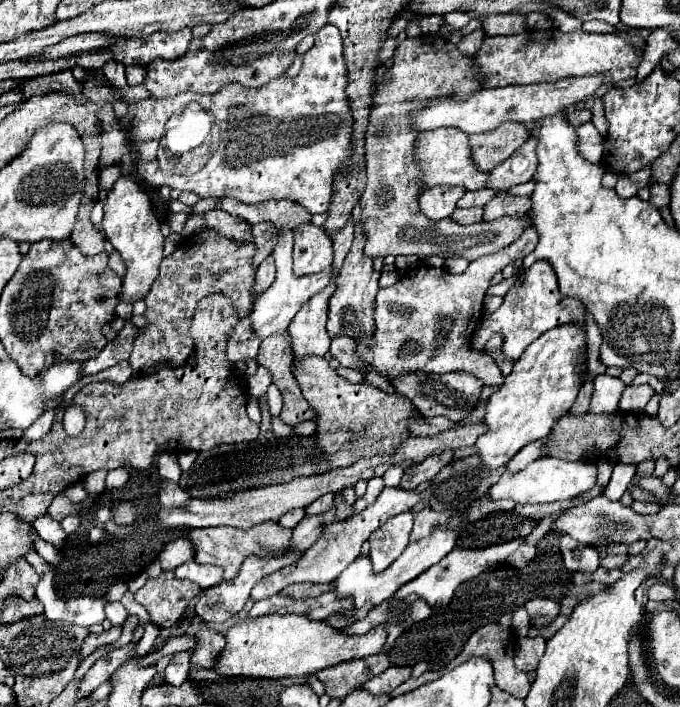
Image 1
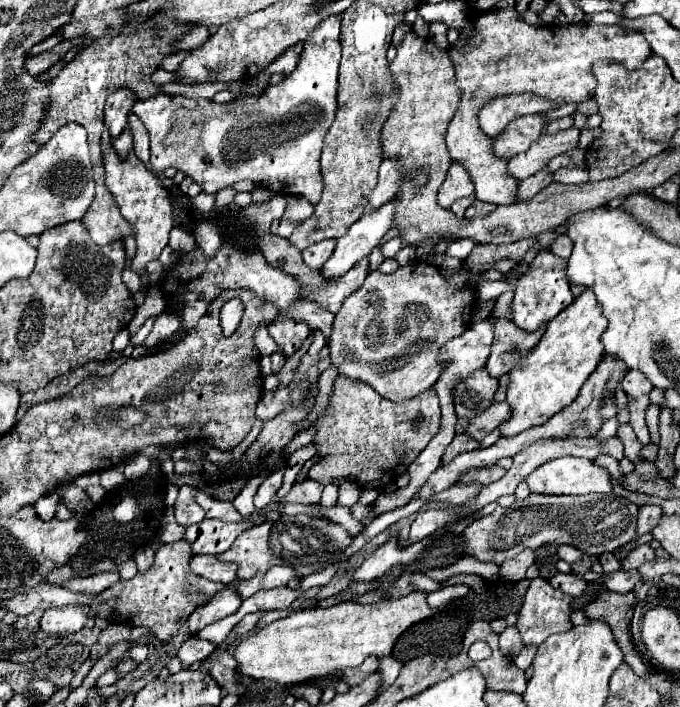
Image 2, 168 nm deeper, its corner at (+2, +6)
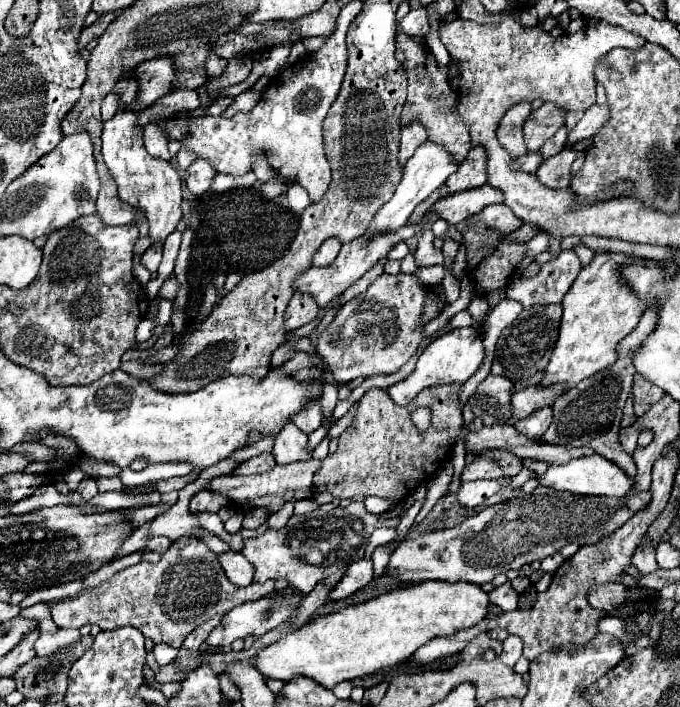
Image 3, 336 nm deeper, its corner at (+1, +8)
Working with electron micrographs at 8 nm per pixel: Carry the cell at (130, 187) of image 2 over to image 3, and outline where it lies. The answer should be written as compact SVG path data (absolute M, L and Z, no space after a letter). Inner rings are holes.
M131 72L125 74L115 86L115 92L119 94L119 110L103 126L103 136L101 136L103 160L119 186L121 200L131 206L143 208L145 216L149 220L151 240L163 242L177 228L177 224L181 220L181 176L179 176L177 168L171 166L171 162L155 158L145 150L143 128L137 126L139 112L127 110L127 106L131 102L135 102L135 90L139 90L139 88L135 86Z

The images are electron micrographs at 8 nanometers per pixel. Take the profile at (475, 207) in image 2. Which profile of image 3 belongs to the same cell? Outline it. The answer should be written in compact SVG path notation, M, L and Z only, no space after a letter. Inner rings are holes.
M499 204L499 206L487 206L483 212L467 218L467 220L461 222L461 224L457 224L457 230L463 230L465 224L477 222L477 220L487 222L487 226L497 228L497 230L501 230L503 234L511 234L511 232L515 232L515 230L519 230L519 228L523 226L523 220L517 218L517 216L511 212L509 206Z

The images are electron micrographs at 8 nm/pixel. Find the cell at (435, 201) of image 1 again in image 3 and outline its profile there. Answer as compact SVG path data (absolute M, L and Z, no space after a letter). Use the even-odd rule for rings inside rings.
M473 146L467 158L461 162L459 170L449 176L445 188L449 194L459 190L469 190L483 186L487 182L487 154L483 154L483 146Z

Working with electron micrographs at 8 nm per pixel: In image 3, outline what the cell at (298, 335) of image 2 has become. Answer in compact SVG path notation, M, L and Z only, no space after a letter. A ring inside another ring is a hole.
M295 292L287 306L287 312L285 312L285 326L287 326L287 330L295 330L295 328L315 320L317 314L319 314L317 302L313 298L309 298L309 294Z

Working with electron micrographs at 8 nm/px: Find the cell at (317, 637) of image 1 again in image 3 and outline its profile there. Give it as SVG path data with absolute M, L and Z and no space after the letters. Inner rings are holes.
M423 582L381 594L363 604L353 604L329 616L297 628L279 642L263 648L255 658L255 668L269 678L289 682L301 674L325 688L355 680L383 668L405 662L419 646L437 636L451 636L475 626L487 616L489 594L471 582Z

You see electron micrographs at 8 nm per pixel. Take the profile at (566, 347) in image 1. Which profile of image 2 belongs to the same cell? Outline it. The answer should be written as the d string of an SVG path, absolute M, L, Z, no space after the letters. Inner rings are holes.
M584 290L580 298L548 322L540 344L536 344L534 350L530 350L530 354L524 356L524 360L520 360L520 364L508 374L510 384L506 390L506 402L510 404L512 416L498 428L502 438L546 424L556 412L578 396L582 384L602 360L604 346L600 344L600 336L606 330L606 324L608 320L604 318L592 290Z

